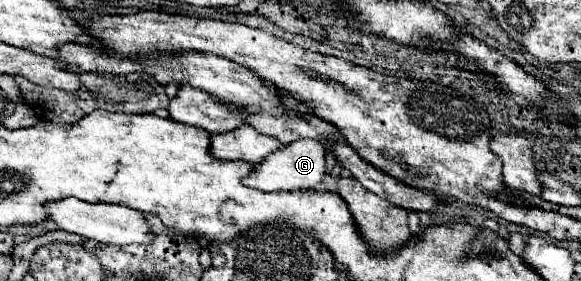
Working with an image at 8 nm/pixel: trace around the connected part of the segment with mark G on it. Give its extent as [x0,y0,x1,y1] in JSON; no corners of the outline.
[242,140,326,192]

